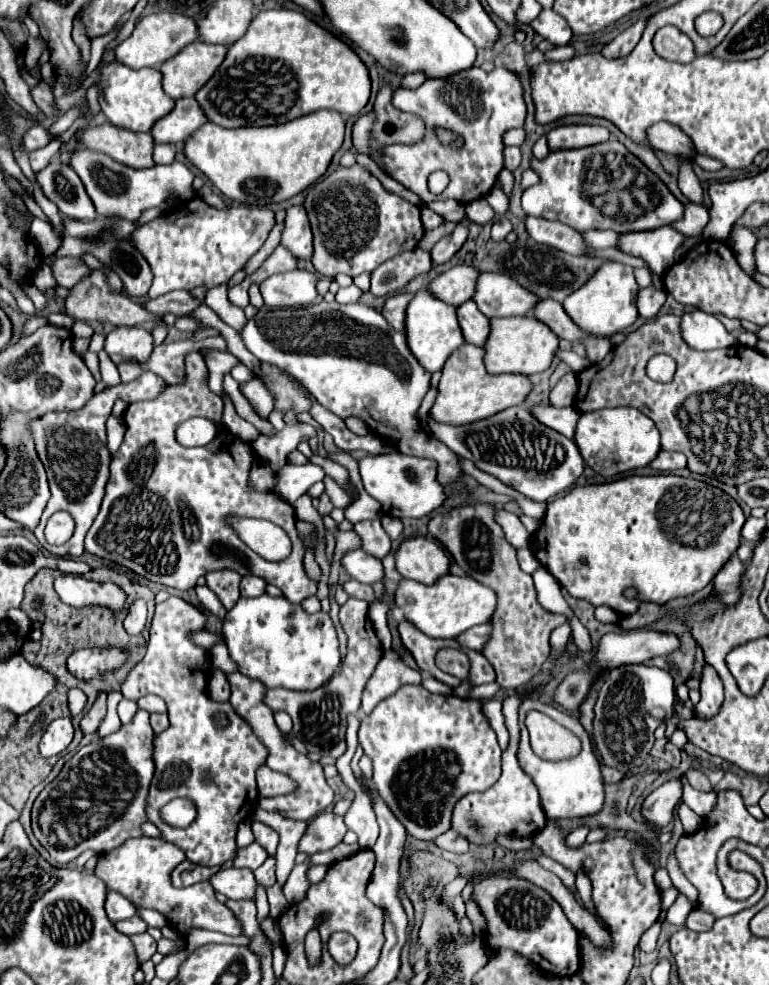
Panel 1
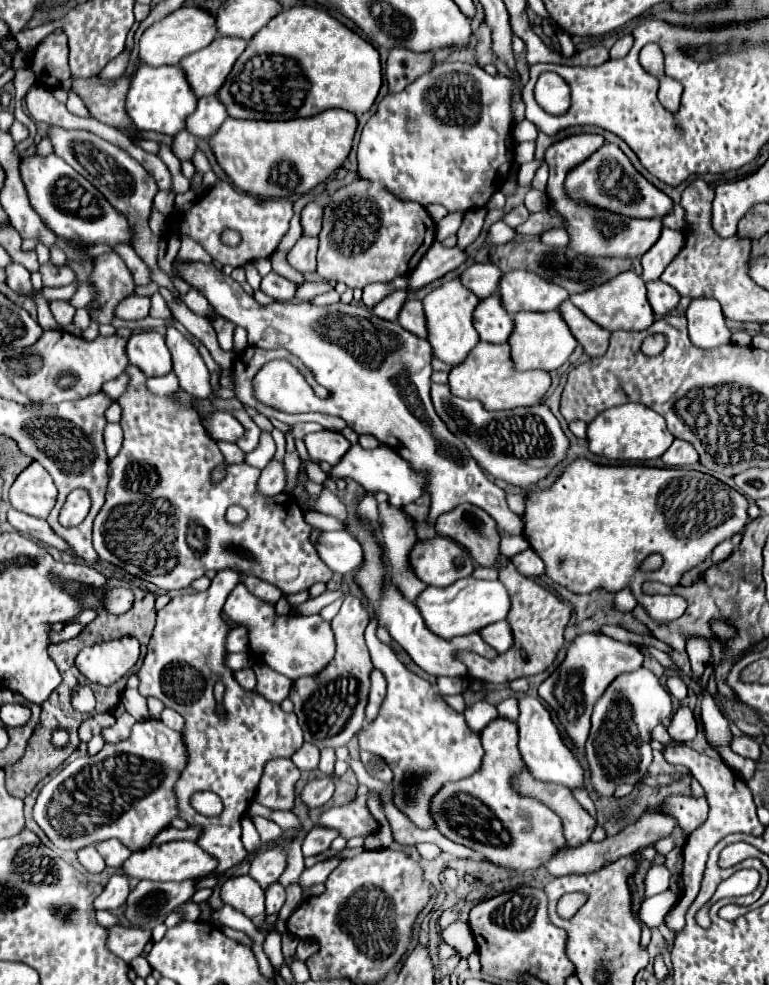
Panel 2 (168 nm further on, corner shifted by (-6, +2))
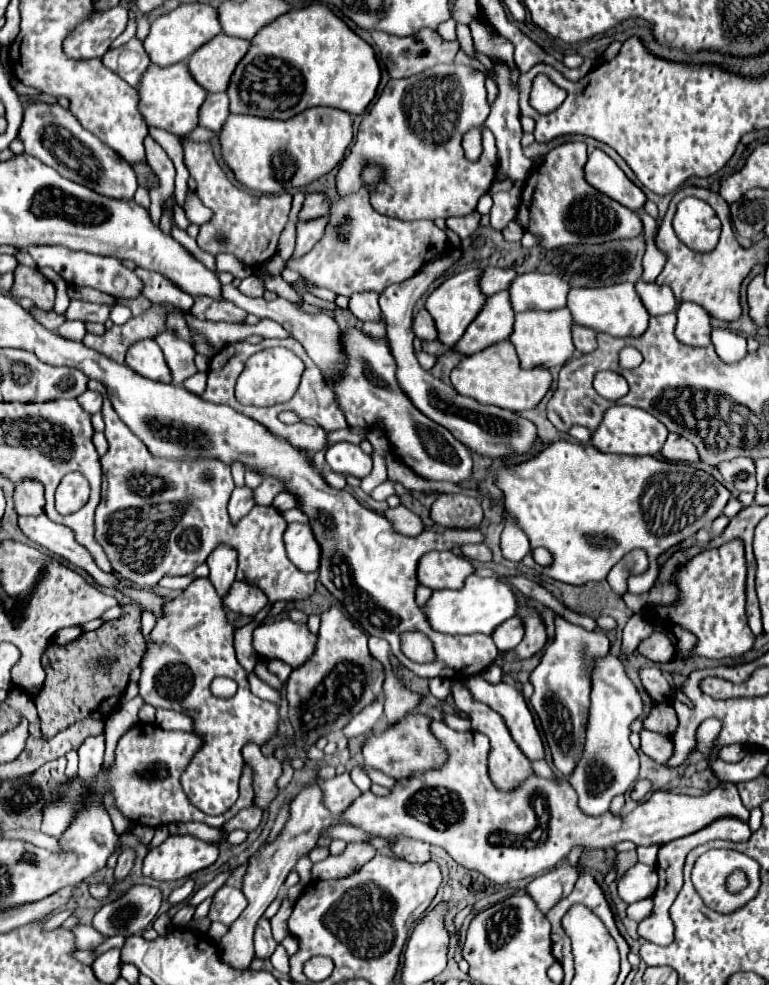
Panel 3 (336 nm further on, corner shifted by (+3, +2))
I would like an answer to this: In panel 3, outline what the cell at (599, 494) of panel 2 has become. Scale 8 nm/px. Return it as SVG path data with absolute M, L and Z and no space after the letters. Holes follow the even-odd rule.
M554 442L544 448L536 458L530 458L524 464L514 468L502 468L498 474L498 488L506 496L506 512L514 516L516 524L526 532L530 548L544 546L552 552L554 564L542 568L534 562L532 552L524 556L524 566L546 574L564 584L586 584L590 580L604 580L610 568L620 562L630 550L642 548L648 552L650 568L646 574L630 576L628 592L644 594L652 590L658 580L658 556L668 548L678 546L680 542L692 538L700 528L710 526L718 516L724 514L724 508L732 494L708 472L692 468L680 462L656 460L652 456L618 456L598 452L594 446L582 446L574 442Z

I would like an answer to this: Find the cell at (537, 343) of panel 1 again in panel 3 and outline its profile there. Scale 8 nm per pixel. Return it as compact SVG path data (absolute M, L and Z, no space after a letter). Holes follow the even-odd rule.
M560 308L560 310L552 310L552 312L530 310L530 312L516 314L514 332L510 334L510 342L516 348L520 366L522 368L536 368L536 366L552 368L552 366L566 364L574 352L574 344L572 344L572 336L570 336L572 324L574 324L574 320L572 320L572 314L568 308Z

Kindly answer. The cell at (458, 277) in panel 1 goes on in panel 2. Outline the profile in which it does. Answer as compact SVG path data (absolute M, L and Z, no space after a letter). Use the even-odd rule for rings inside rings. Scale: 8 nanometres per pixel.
M473 264L461 274L461 282L479 298L487 298L499 288L501 276L503 272L495 264Z

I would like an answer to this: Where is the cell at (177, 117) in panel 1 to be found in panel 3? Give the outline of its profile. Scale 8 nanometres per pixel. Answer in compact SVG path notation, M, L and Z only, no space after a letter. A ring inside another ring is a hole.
M208 94L206 102L202 104L202 110L198 114L200 126L212 130L212 132L220 132L224 126L224 120L228 116L228 96L222 94Z

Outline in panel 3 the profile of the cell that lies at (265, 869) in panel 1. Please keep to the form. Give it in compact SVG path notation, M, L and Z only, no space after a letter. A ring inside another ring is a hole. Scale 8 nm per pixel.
M260 918L256 922L256 930L254 930L254 948L256 948L256 956L260 958L270 958L274 948L278 944L272 940L272 932L270 932L270 922L268 918Z

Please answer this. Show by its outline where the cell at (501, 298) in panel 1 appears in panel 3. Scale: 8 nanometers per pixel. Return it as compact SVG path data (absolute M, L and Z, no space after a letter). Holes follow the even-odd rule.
M528 272L518 274L510 284L510 304L514 312L524 310L558 310L566 306L570 286L556 274Z

